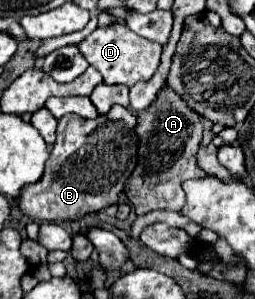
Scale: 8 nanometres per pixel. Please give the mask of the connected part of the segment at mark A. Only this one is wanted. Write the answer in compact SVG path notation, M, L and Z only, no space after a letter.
M165 85L157 99L147 109L137 113L135 135L139 137L137 167L125 185L125 195L135 207L135 213L145 215L153 209L181 211L185 205L181 183L209 175L197 167L197 151L203 139L201 115L189 109L187 103L169 85Z

